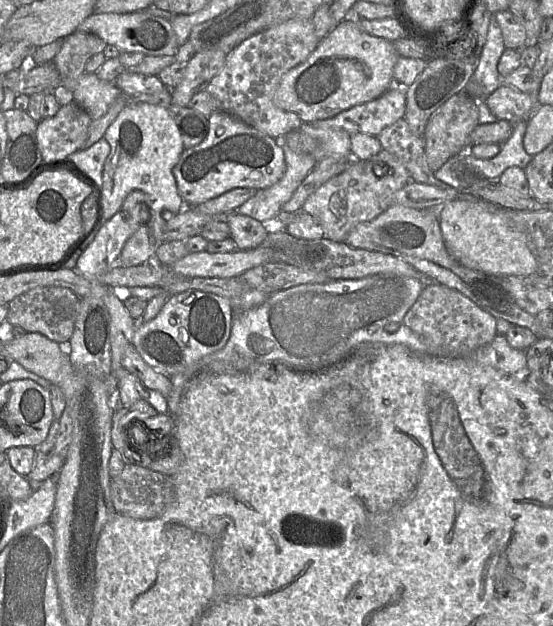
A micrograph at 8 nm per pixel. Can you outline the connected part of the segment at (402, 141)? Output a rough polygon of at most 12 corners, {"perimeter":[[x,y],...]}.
{"perimeter":[[405,118],[304,202],[323,237],[344,242],[410,181],[436,180]]}

